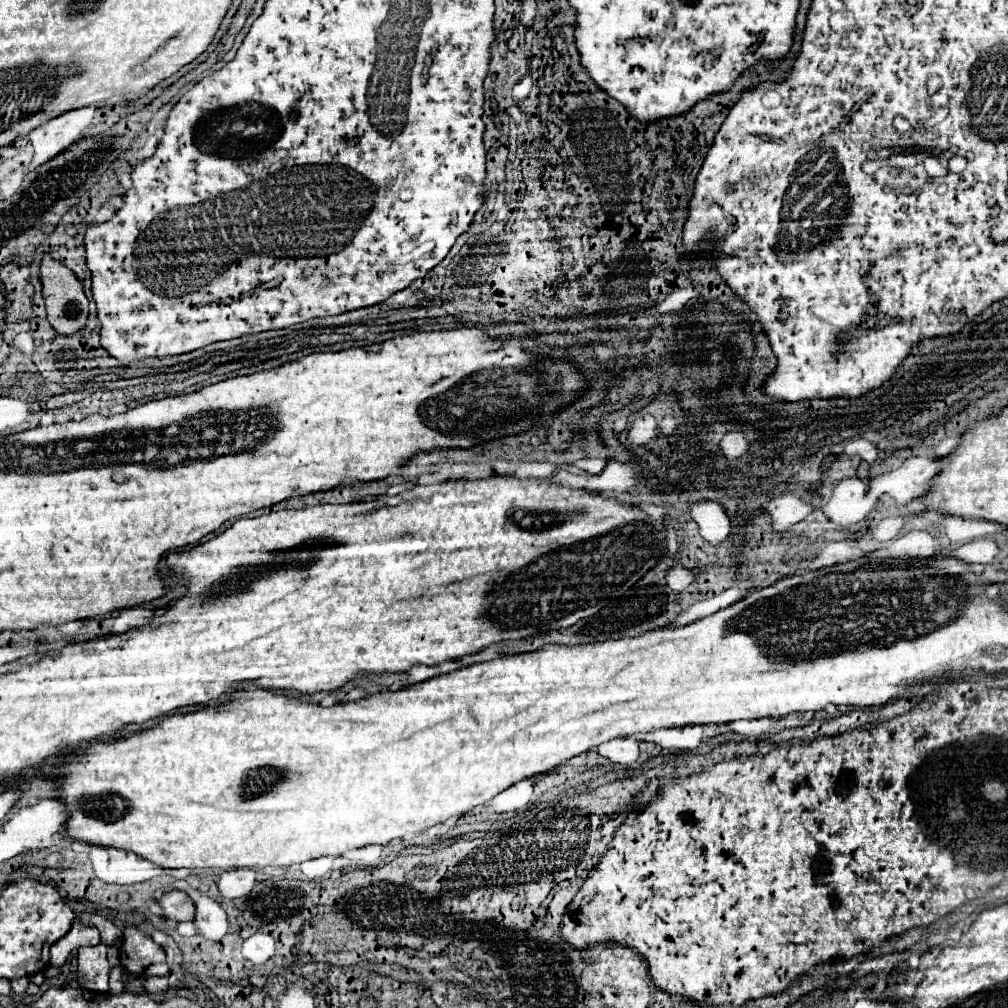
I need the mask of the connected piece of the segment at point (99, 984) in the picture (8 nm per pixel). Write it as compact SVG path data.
M98 944L90 948L78 948L78 982L92 992L108 992L108 946Z

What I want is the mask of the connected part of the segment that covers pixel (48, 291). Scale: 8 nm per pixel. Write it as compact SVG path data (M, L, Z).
M44 254L40 262L40 282L42 282L42 296L46 304L48 322L52 324L52 328L64 336L74 334L80 328L84 328L86 318L88 318L88 298L82 290L80 280L72 274L72 270L68 270L62 262L54 260L50 254Z

